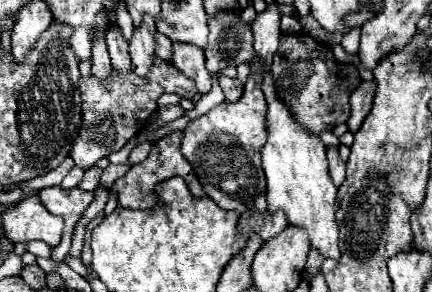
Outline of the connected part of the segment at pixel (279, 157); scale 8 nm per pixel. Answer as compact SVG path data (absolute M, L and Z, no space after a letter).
M272 75L264 77L264 95L268 103L268 143L262 147L262 169L268 185L268 211L284 211L288 225L304 229L310 237L310 245L324 259L338 261L338 225L334 217L338 189L328 175L326 147L318 135L310 135L302 125L298 125L288 109L278 101Z

